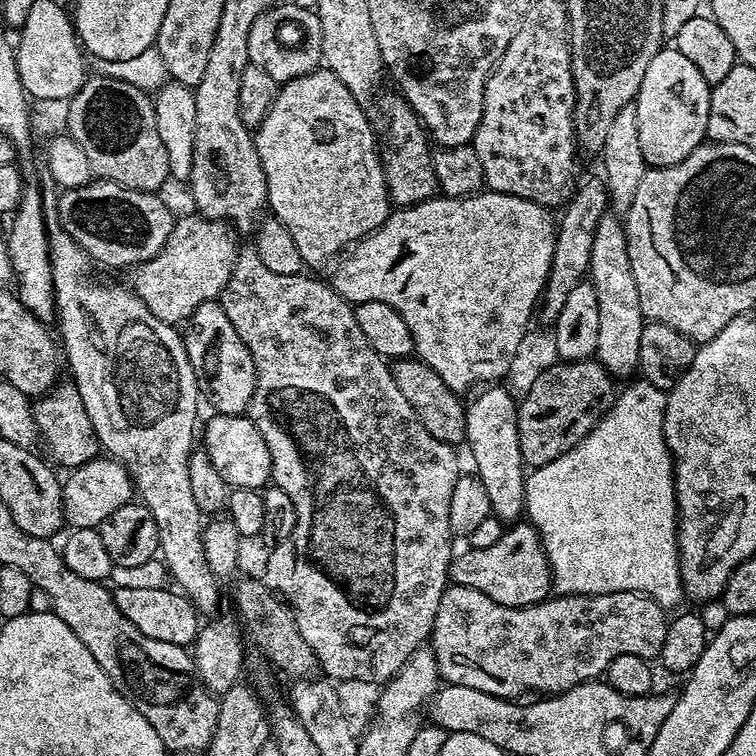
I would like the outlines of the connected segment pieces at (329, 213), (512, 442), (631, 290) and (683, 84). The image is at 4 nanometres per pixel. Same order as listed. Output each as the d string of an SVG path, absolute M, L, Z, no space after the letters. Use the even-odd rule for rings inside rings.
M317 70L308 74L302 74L290 82L279 85L274 102L262 118L262 122L254 130L254 139L258 158L262 158L262 170L266 174L266 190L268 191L267 207L272 208L271 215L290 230L290 238L294 238L294 243L298 245L298 254L302 254L305 265L324 264L328 259L339 257L349 246L356 243L368 235L388 216L390 211L390 201L388 199L388 187L384 177L384 165L382 163L381 153L378 151L378 136L372 133L372 124L368 121L366 113L360 109L361 101L353 94L350 89L342 83L337 76L327 70Z
M488 386L485 392L477 391L472 401L467 401L465 414L466 445L472 451L476 463L474 474L482 482L488 495L491 515L505 522L521 519L524 507L524 477L526 465L522 458L522 446L518 446L517 397L507 387Z
M605 214L602 222L598 222L598 230L594 234L594 246L590 249L590 283L598 294L598 346L595 359L613 376L628 376L639 369L639 346L645 326L642 306L638 302L638 287L634 282L633 267L627 253L627 234L625 221L616 214Z
M664 46L646 66L642 86L636 92L638 141L642 158L653 168L674 166L699 144L705 143L712 89L702 73L674 46Z

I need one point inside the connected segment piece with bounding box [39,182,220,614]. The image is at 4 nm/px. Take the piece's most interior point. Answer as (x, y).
(131, 370)

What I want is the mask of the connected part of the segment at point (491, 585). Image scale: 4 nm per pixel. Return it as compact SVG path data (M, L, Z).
M516 522L494 542L494 546L465 547L465 552L453 555L448 574L452 584L470 586L470 590L482 590L486 598L494 598L502 606L525 608L549 599L553 591L552 568L544 553L544 547L536 528L530 522Z

